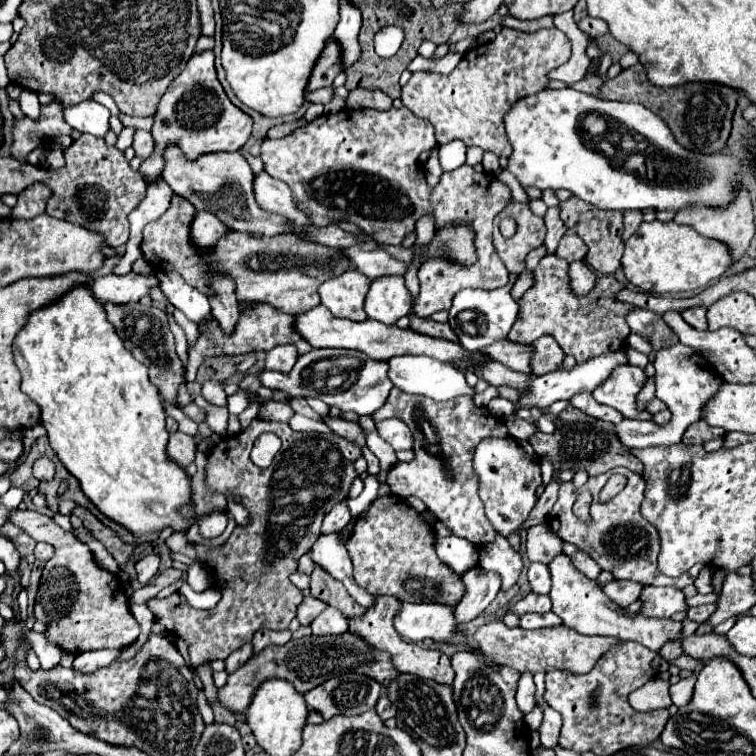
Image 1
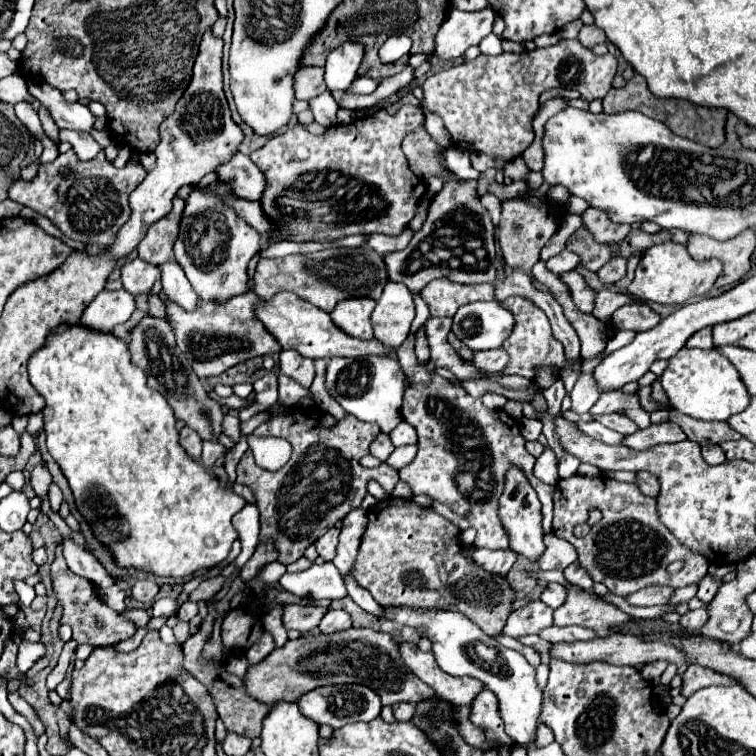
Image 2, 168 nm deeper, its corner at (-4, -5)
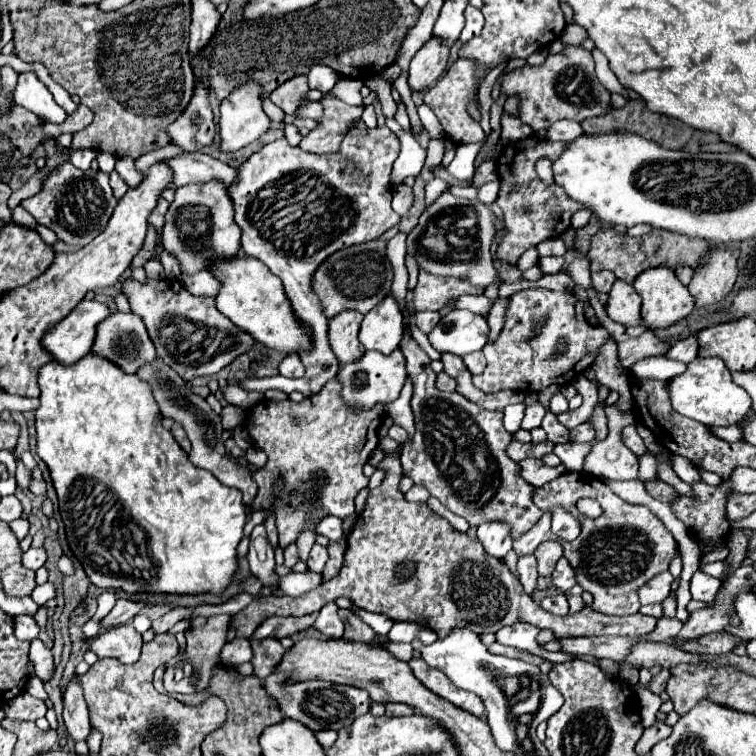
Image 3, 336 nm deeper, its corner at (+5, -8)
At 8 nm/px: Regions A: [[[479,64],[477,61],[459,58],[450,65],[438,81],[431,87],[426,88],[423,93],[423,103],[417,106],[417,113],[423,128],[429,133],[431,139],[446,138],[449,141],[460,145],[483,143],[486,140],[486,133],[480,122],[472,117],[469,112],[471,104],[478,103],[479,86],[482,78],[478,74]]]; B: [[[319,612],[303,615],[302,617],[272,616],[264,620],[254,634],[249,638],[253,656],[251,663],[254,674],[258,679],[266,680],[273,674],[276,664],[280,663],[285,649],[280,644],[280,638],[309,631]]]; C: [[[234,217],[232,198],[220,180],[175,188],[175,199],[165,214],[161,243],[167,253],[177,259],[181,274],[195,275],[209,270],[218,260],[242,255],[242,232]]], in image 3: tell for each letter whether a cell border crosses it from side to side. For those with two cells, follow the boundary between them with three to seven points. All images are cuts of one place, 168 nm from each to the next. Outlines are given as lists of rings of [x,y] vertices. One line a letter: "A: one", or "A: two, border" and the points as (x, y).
A: two, border (425, 102), (437, 118), (446, 137)
B: two, border (250, 638), (262, 639), (274, 636), (278, 640)
C: one

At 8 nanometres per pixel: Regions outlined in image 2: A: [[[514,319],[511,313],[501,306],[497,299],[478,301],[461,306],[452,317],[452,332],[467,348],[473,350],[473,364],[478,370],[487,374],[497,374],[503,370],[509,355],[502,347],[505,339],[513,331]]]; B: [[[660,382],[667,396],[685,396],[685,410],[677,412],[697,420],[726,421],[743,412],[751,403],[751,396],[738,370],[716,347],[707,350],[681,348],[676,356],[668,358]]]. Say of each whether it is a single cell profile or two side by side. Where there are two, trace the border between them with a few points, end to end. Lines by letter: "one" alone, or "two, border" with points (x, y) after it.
A: two, border (501, 347), (477, 350), (474, 353)
B: one

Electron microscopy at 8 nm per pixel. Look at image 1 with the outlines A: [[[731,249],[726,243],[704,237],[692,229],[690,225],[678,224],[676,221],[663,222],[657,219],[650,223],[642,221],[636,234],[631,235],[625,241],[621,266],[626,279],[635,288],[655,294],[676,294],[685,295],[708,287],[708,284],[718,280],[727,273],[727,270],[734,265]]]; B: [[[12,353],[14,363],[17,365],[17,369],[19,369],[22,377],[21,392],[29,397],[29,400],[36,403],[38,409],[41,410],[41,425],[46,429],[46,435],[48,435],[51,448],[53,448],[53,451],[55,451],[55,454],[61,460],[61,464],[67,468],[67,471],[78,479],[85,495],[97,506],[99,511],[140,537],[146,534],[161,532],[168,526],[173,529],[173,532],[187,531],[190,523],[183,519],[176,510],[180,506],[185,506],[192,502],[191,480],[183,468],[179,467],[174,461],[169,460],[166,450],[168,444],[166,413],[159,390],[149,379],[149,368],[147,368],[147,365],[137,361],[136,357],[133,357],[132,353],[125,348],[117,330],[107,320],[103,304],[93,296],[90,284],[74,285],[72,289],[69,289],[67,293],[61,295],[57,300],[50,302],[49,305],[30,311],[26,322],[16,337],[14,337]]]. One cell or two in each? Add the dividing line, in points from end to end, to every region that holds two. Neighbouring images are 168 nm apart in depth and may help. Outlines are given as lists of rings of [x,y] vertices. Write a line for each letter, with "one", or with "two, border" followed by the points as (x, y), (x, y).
A: one
B: one

